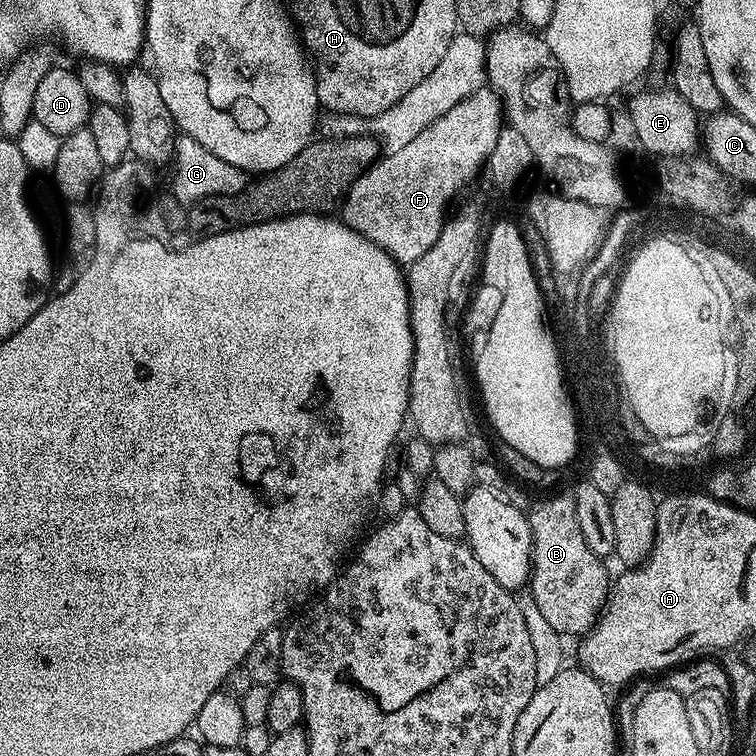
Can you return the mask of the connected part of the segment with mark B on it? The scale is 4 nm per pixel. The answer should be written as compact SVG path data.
M570 494L552 496L527 513L532 531L530 589L542 615L564 638L583 637L600 618L608 603L610 576L605 561L582 538L578 513Z

